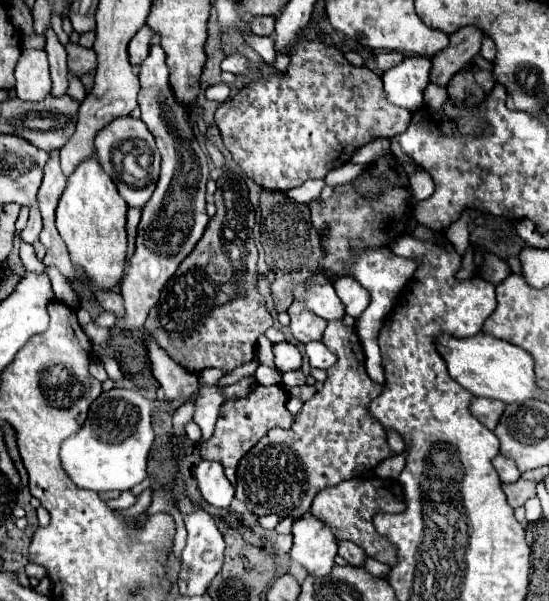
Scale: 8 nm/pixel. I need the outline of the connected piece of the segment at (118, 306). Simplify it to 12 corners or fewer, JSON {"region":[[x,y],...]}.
{"region":[[108,290],[96,294],[106,312],[124,318],[124,302],[120,292]]}

